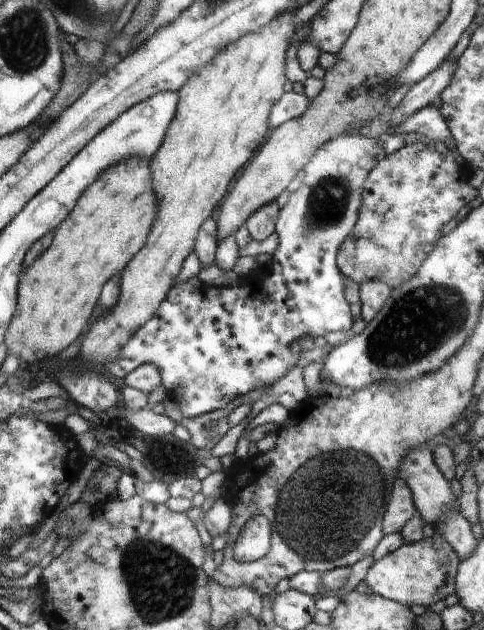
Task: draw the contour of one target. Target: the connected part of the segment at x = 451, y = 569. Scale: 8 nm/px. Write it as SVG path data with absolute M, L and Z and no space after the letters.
M436 530L432 537L422 538L410 545L402 544L390 555L375 561L363 581L374 594L384 596L386 599L408 607L422 605L430 608L430 605L444 601L448 595L456 591L455 577L461 561L451 544Z

